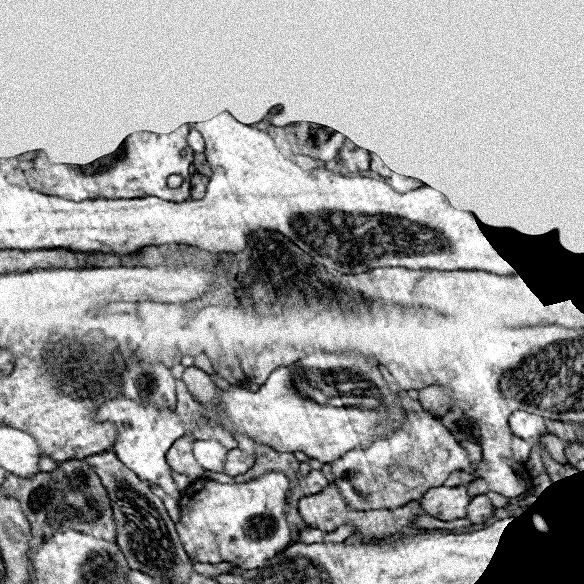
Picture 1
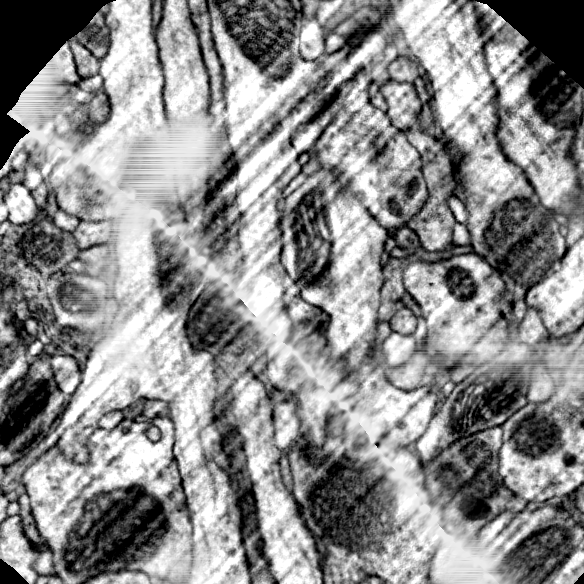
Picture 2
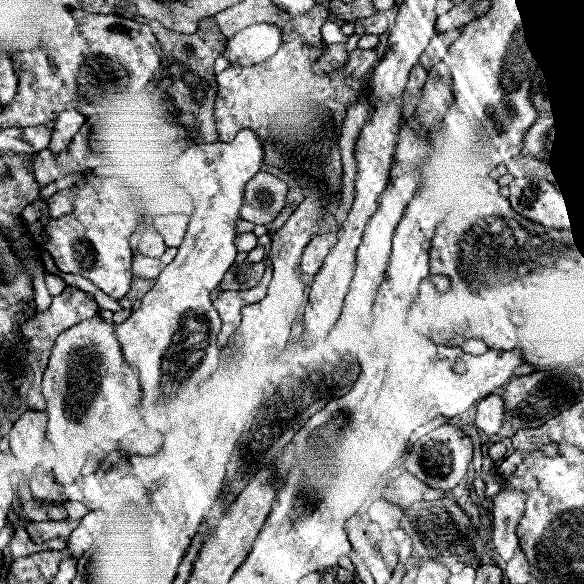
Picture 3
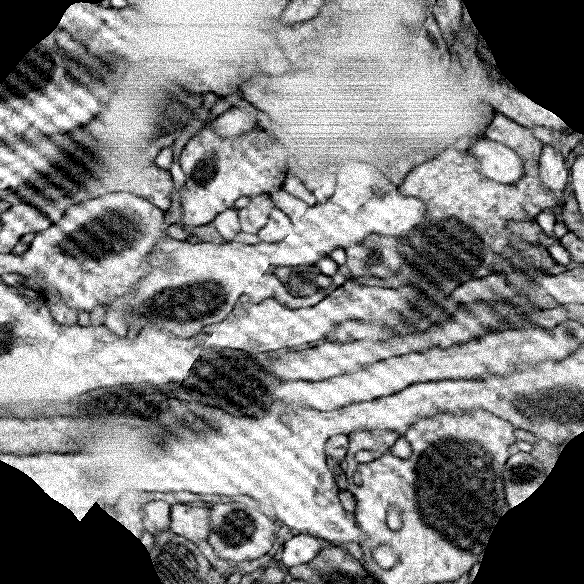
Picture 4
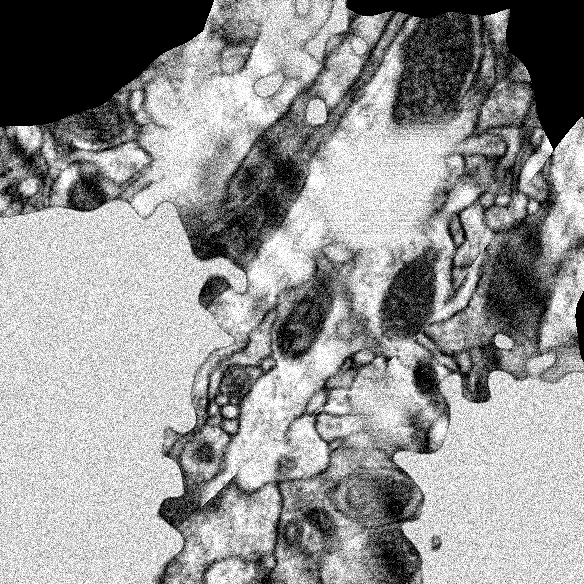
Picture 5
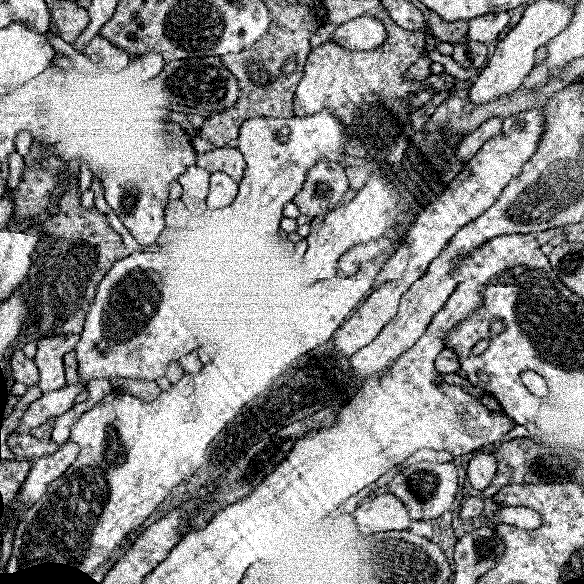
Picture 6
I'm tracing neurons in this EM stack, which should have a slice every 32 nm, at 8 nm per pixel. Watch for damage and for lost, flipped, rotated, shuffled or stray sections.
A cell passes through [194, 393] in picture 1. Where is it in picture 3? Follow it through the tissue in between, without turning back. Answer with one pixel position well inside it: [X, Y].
[246, 242]

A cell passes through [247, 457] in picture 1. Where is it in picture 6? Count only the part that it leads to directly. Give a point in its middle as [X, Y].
[195, 180]

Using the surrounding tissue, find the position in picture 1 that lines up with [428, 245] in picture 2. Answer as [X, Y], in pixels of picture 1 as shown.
[305, 501]

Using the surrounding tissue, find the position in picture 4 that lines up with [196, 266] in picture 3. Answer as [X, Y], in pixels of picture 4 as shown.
[257, 267]

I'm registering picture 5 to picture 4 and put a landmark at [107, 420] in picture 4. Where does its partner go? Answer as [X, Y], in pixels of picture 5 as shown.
[268, 180]

